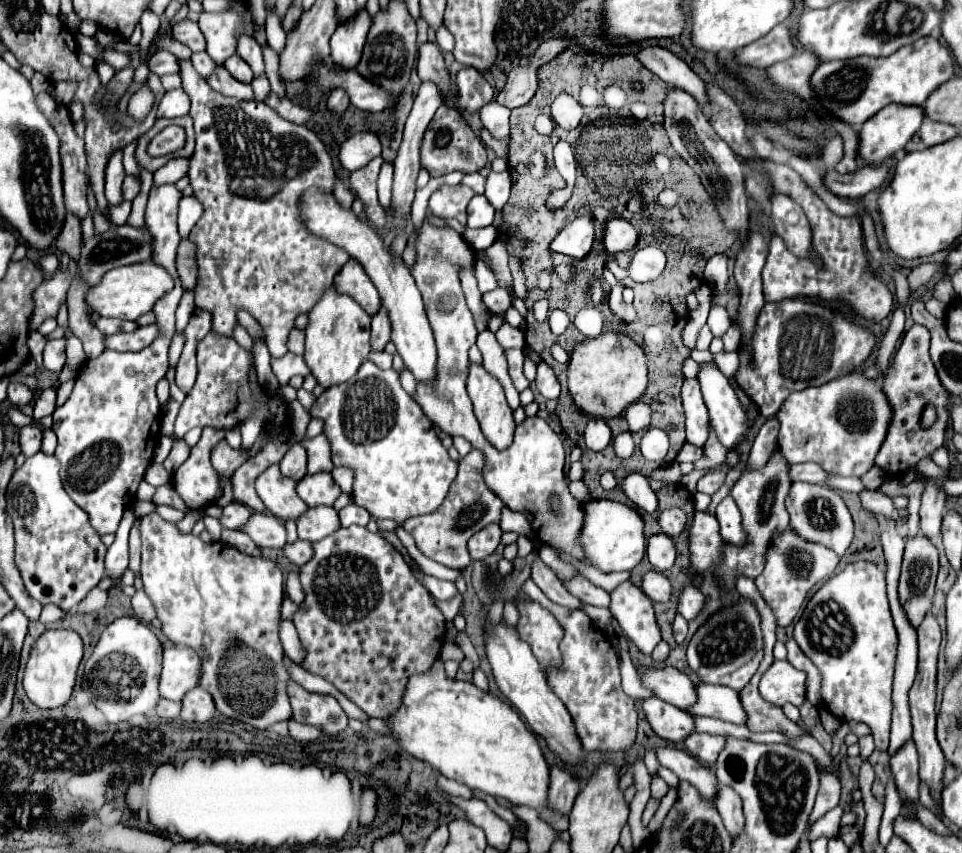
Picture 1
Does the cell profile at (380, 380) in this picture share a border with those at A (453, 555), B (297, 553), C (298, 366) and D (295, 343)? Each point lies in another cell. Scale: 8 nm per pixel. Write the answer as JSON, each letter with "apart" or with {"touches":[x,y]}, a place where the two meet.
{"A":{"touches":[440,504]},"B":"apart","C":"apart","D":"apart"}

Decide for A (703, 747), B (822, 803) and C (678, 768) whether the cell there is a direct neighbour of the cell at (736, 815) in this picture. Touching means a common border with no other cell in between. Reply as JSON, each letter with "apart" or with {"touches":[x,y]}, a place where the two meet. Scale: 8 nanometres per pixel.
{"A":"apart","B":"apart","C":{"touches":[716,793]}}

